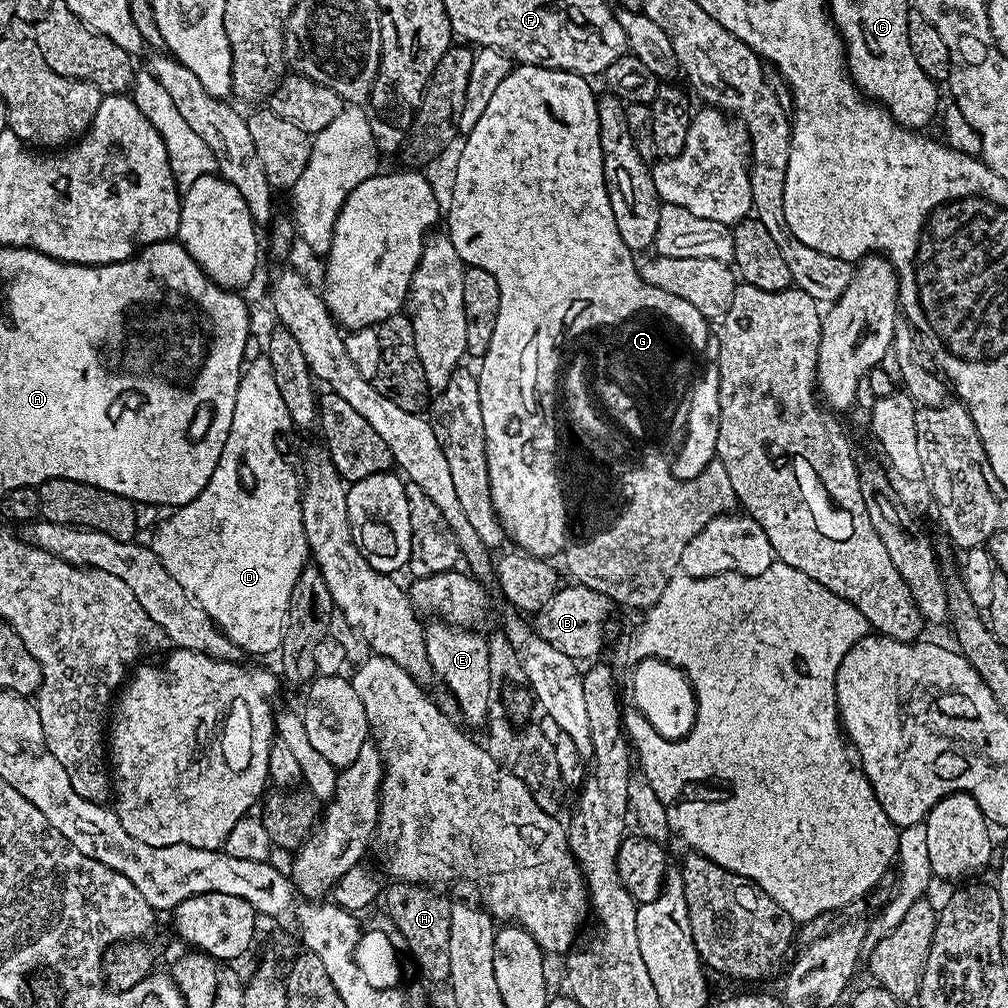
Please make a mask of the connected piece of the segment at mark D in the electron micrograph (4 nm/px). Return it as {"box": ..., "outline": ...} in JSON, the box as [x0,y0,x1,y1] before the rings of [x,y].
{"box":[150,354,310,656],"outline":[[[260,354],[247,361],[246,367],[241,371],[240,381],[238,382],[238,394],[234,398],[234,418],[228,427],[228,433],[224,439],[222,446],[222,458],[218,458],[218,466],[214,466],[214,474],[210,478],[210,482],[206,482],[206,490],[202,490],[202,494],[198,494],[198,498],[194,498],[188,504],[169,511],[168,517],[161,522],[156,528],[150,540],[150,547],[154,554],[158,556],[162,566],[166,568],[166,573],[178,582],[182,589],[186,590],[186,594],[192,596],[202,610],[210,616],[228,636],[231,642],[237,645],[245,653],[253,652],[256,656],[268,656],[279,653],[280,643],[283,640],[284,624],[287,622],[287,608],[290,606],[290,596],[293,593],[294,584],[298,580],[298,576],[302,574],[305,565],[309,563],[310,553],[308,551],[308,543],[306,542],[306,530],[302,526],[302,506],[300,505],[300,493],[302,491],[302,476],[290,461],[284,457],[284,452],[280,449],[280,439],[284,436],[287,428],[293,427],[290,414],[286,410],[286,402],[282,402],[282,394],[278,390],[278,385],[274,382],[274,370],[270,370],[270,362],[267,355]]]}

